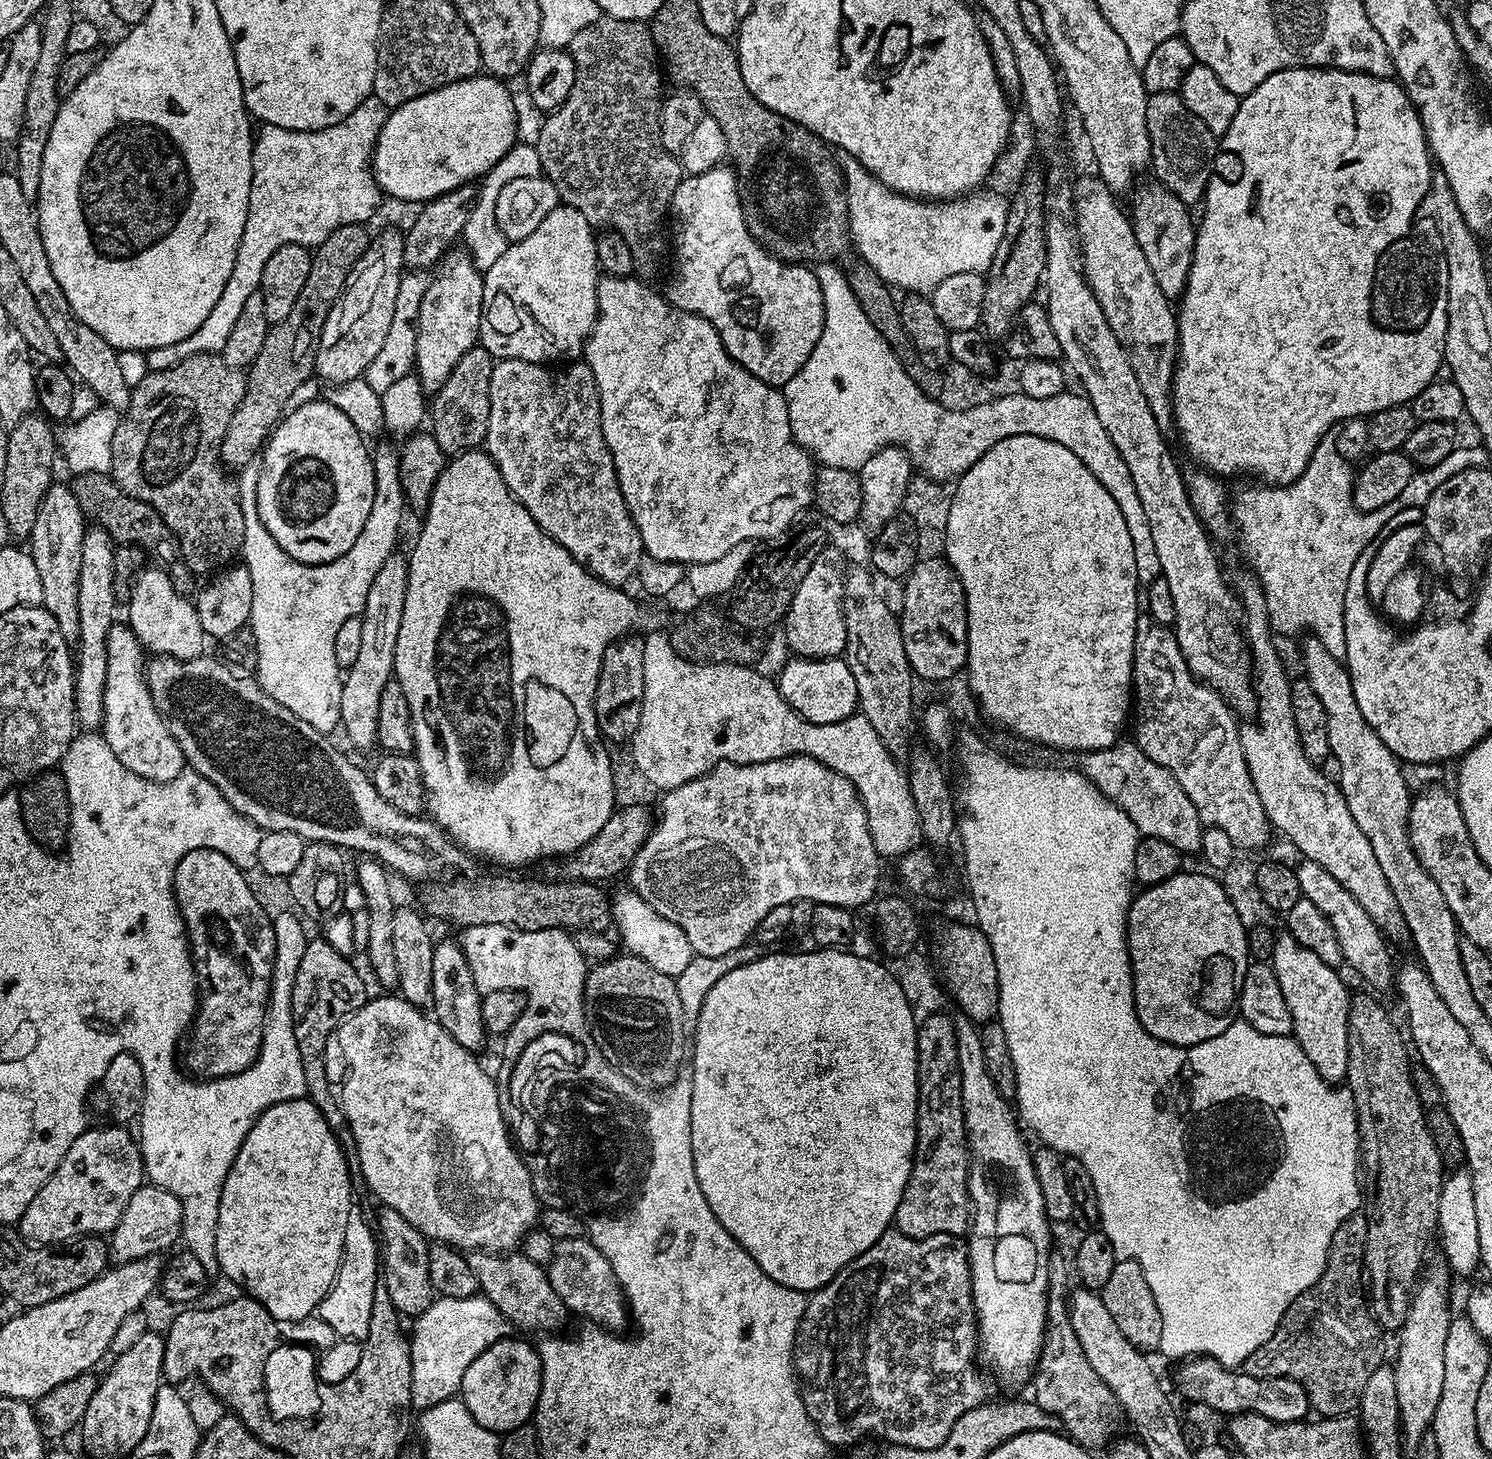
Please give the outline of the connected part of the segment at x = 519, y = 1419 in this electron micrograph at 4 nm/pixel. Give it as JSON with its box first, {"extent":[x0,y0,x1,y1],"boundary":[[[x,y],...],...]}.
{"extent":[458,1338,540,1434],"boundary":[[[505,1338],[490,1345],[462,1374],[458,1396],[486,1430],[503,1434],[533,1419],[540,1397],[540,1354],[524,1340]]]}

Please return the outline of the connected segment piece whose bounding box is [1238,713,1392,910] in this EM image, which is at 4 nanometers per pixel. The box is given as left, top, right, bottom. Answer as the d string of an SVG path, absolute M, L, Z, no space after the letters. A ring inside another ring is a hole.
M1294 714L1288 716L1288 728L1238 728L1238 739L1248 776L1262 802L1262 810L1266 810L1269 825L1275 831L1277 828L1301 852L1299 855L1303 859L1318 862L1318 866L1338 878L1340 885L1364 908L1375 909L1376 900L1391 901L1392 891L1386 882L1386 874L1382 874L1382 866L1378 866L1378 858L1374 858L1374 850L1370 842L1366 842L1366 834L1358 830L1358 822L1354 822L1346 806L1339 783L1332 781L1331 784L1320 773L1321 769L1302 754L1298 730L1294 726Z

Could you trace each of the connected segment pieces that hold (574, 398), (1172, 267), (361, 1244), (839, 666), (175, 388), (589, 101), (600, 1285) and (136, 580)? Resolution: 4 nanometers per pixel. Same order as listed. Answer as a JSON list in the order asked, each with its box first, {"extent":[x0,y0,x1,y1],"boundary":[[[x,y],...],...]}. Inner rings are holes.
[{"extent":[483,360,644,586],"boundary":[[[496,360],[493,363],[490,374],[490,422],[483,447],[486,449],[488,457],[498,466],[498,470],[502,474],[506,486],[512,491],[512,495],[522,502],[522,506],[526,506],[526,510],[530,510],[534,522],[538,522],[538,526],[545,534],[554,538],[554,542],[561,544],[582,567],[588,569],[592,576],[601,583],[624,586],[624,583],[631,576],[633,579],[637,575],[644,552],[644,543],[640,540],[638,530],[632,522],[632,516],[629,514],[628,507],[620,493],[616,472],[612,466],[612,456],[608,453],[608,447],[604,441],[602,422],[600,421],[600,395],[596,379],[587,362],[572,362],[572,365],[565,372],[552,373],[548,368],[551,367],[544,364],[531,364],[525,360]]]},{"extent":[1133,186,1197,302],"boundary":[[[1155,186],[1140,200],[1134,216],[1133,230],[1141,254],[1146,256],[1150,271],[1158,284],[1158,289],[1168,301],[1176,302],[1184,295],[1188,285],[1188,275],[1194,258],[1197,225],[1190,213],[1189,205],[1184,204],[1163,186]]]},{"extent":[318,1204,380,1342],"boundary":[[[354,1204],[346,1220],[343,1256],[338,1274],[326,1298],[321,1302],[318,1315],[327,1322],[339,1339],[362,1342],[369,1333],[370,1311],[374,1300],[374,1286],[380,1279],[380,1248],[373,1227],[362,1214],[360,1205]]]},{"extent":[778,658,858,724],"boundary":[[[792,658],[780,672],[778,689],[782,699],[797,712],[803,720],[815,724],[833,724],[845,720],[857,711],[858,701],[854,674],[844,658],[813,660],[811,658]]]},{"extent":[111,352,248,573],"boundary":[[[199,352],[182,358],[169,368],[149,371],[141,380],[135,381],[128,397],[128,407],[121,415],[124,417],[114,428],[111,479],[128,497],[133,496],[158,510],[162,522],[166,522],[173,534],[179,559],[182,564],[184,560],[192,572],[215,573],[244,547],[245,505],[240,504],[235,486],[224,477],[226,468],[220,458],[220,443],[247,388],[248,382],[241,369],[226,366],[219,354]]]},{"extent":[534,16,682,282],"boundary":[[[604,16],[594,21],[590,26],[586,26],[586,30],[578,30],[578,34],[574,34],[574,38],[566,45],[566,48],[567,51],[571,52],[574,58],[576,77],[574,78],[574,86],[570,90],[566,102],[562,102],[559,108],[555,109],[555,111],[545,119],[549,120],[541,126],[540,137],[534,140],[534,147],[540,159],[541,173],[547,176],[548,181],[556,187],[561,201],[563,201],[567,207],[581,212],[593,226],[609,224],[609,226],[612,227],[609,229],[611,229],[616,236],[623,239],[629,248],[635,275],[639,277],[641,281],[652,282],[652,279],[660,272],[660,251],[664,248],[663,242],[655,240],[652,235],[659,230],[660,223],[662,223],[663,220],[665,223],[666,217],[669,215],[674,190],[678,190],[682,179],[682,169],[679,159],[677,159],[673,153],[667,152],[660,141],[660,104],[657,103],[657,101],[659,101],[662,96],[662,93],[660,94],[660,72],[662,73],[662,64],[658,59],[656,47],[652,43],[652,33],[639,20],[616,20],[612,16]]]},{"extent":[545,1236,626,1328],"boundary":[[[584,1236],[557,1239],[547,1259],[545,1272],[553,1295],[561,1299],[568,1309],[596,1318],[597,1323],[610,1328],[618,1328],[624,1316],[626,1320],[624,1298],[619,1292],[609,1260],[592,1244],[591,1239]]]},{"extent":[126,568,206,660],"boundary":[[[148,568],[133,577],[130,587],[130,597],[126,603],[129,627],[135,633],[139,643],[152,648],[159,655],[178,657],[189,660],[203,653],[206,635],[197,616],[196,607],[190,601],[182,598],[172,586],[165,569]]]}]

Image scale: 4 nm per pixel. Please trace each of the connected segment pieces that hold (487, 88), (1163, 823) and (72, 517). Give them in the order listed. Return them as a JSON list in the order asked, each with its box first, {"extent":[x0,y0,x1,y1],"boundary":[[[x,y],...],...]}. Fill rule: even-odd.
[{"extent":[370,74,518,202],"boundary":[[[477,74],[469,80],[459,80],[436,88],[433,92],[414,98],[405,104],[395,105],[389,111],[376,136],[370,153],[370,172],[374,184],[385,197],[393,200],[427,202],[460,184],[483,177],[496,167],[518,140],[516,137],[517,101],[512,100],[507,88],[490,74]]]},{"extent":[1082,742,1202,854],"boundary":[[[1117,742],[1109,748],[1097,748],[1094,752],[1083,753],[1082,759],[1085,781],[1121,808],[1130,822],[1134,822],[1141,837],[1162,838],[1162,842],[1170,842],[1170,846],[1182,854],[1201,851],[1202,820],[1199,808],[1194,806],[1171,772],[1149,758],[1135,743]]]},{"extent":[30,482,86,638],"boundary":[[[53,482],[48,485],[38,506],[30,537],[34,566],[38,566],[38,578],[42,578],[42,606],[51,614],[54,622],[58,622],[62,634],[69,638],[75,637],[79,630],[79,554],[86,528],[85,520],[75,491],[69,485],[67,488],[64,484]]]}]

